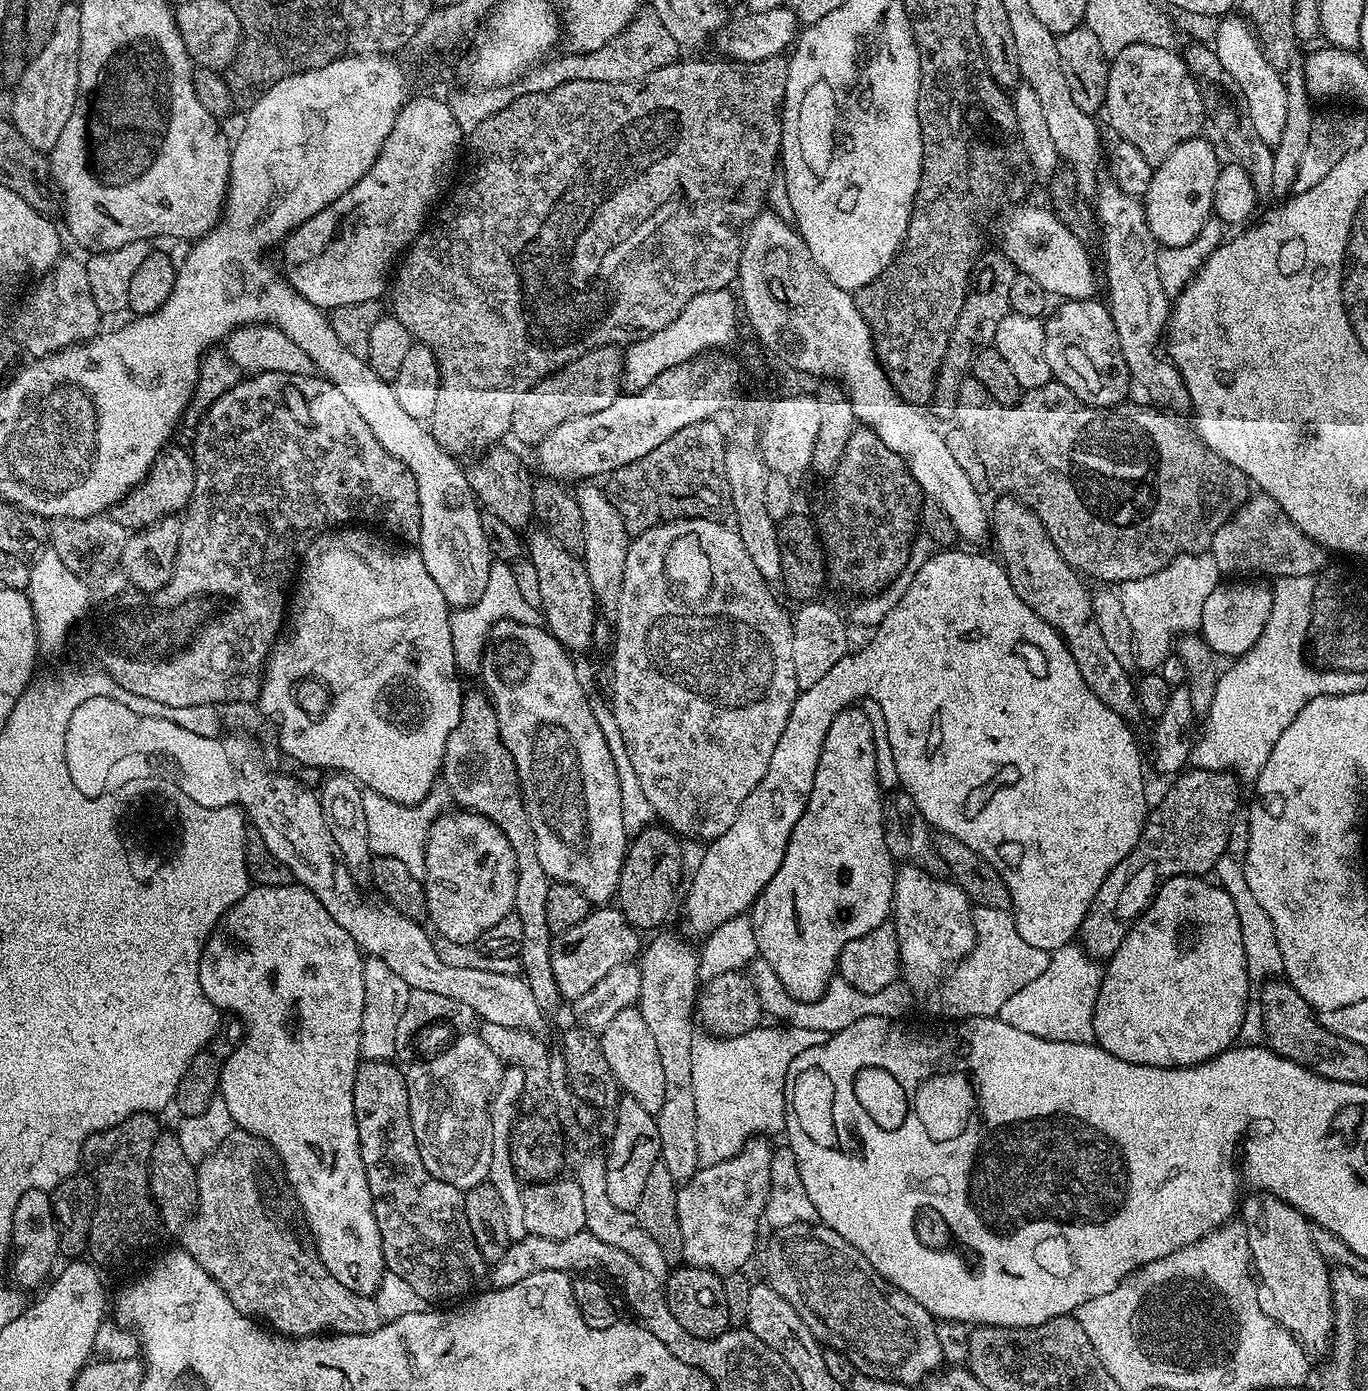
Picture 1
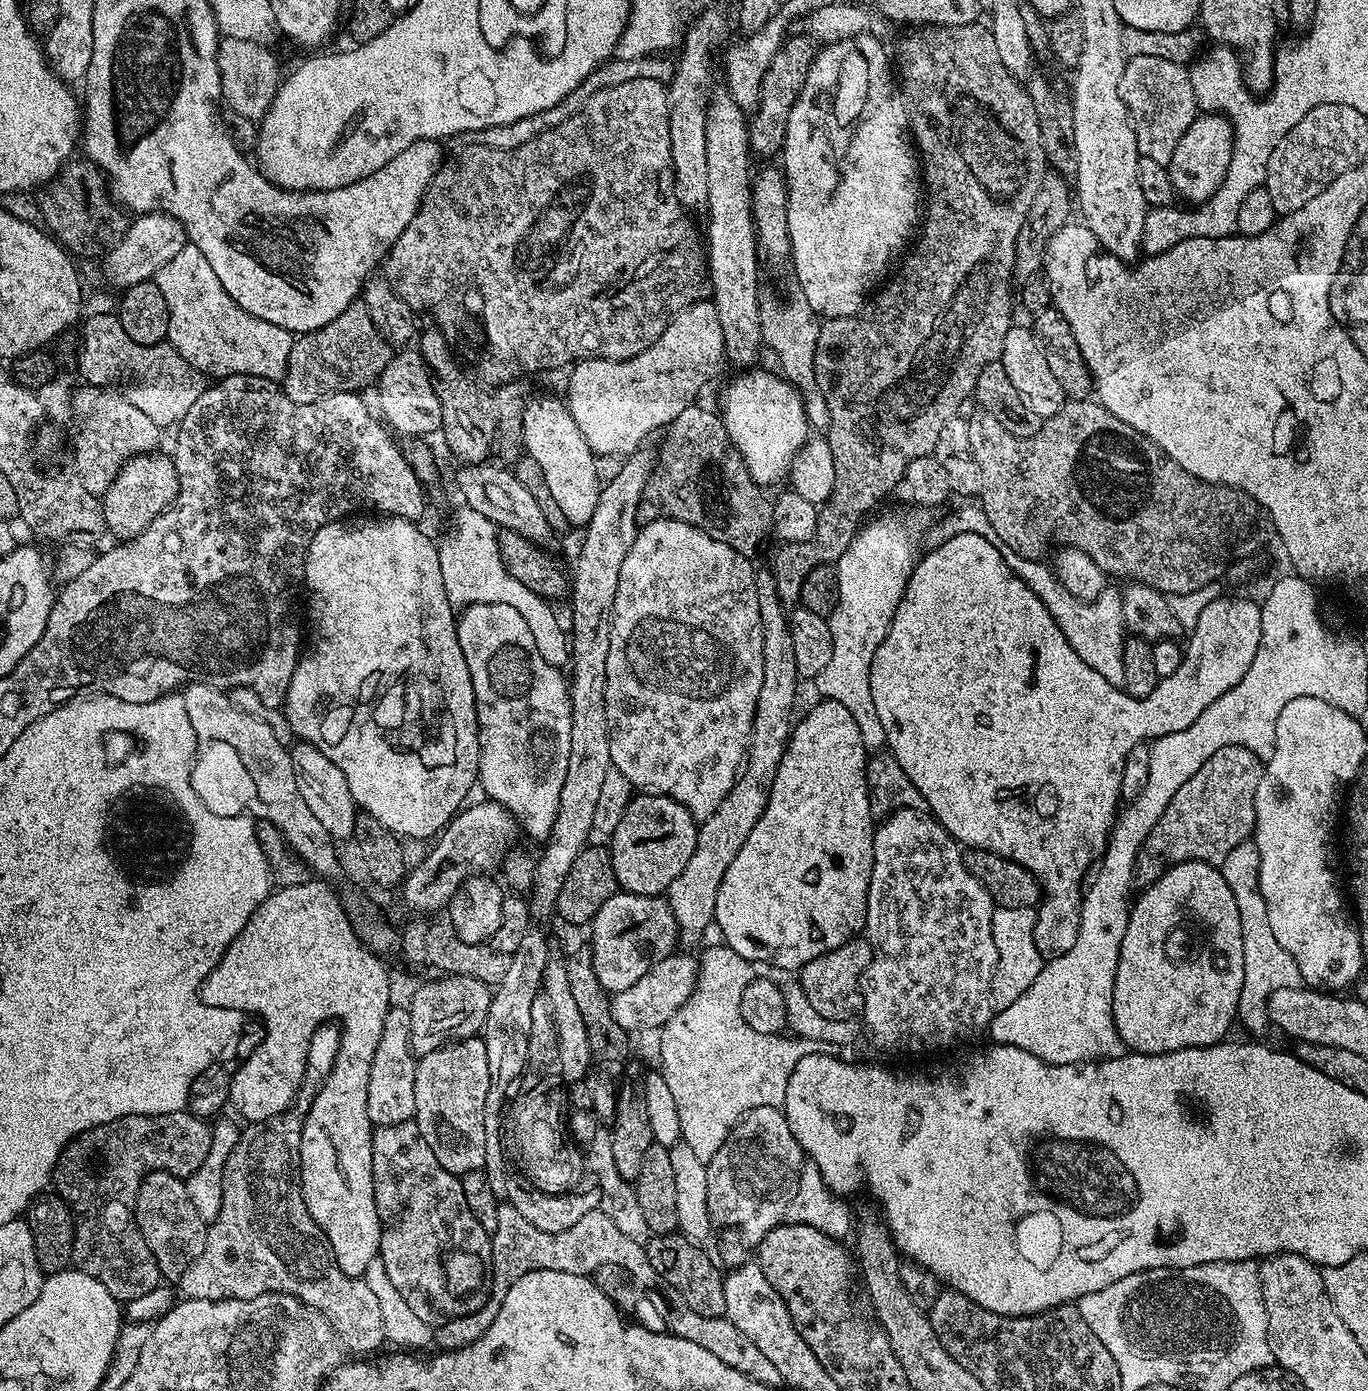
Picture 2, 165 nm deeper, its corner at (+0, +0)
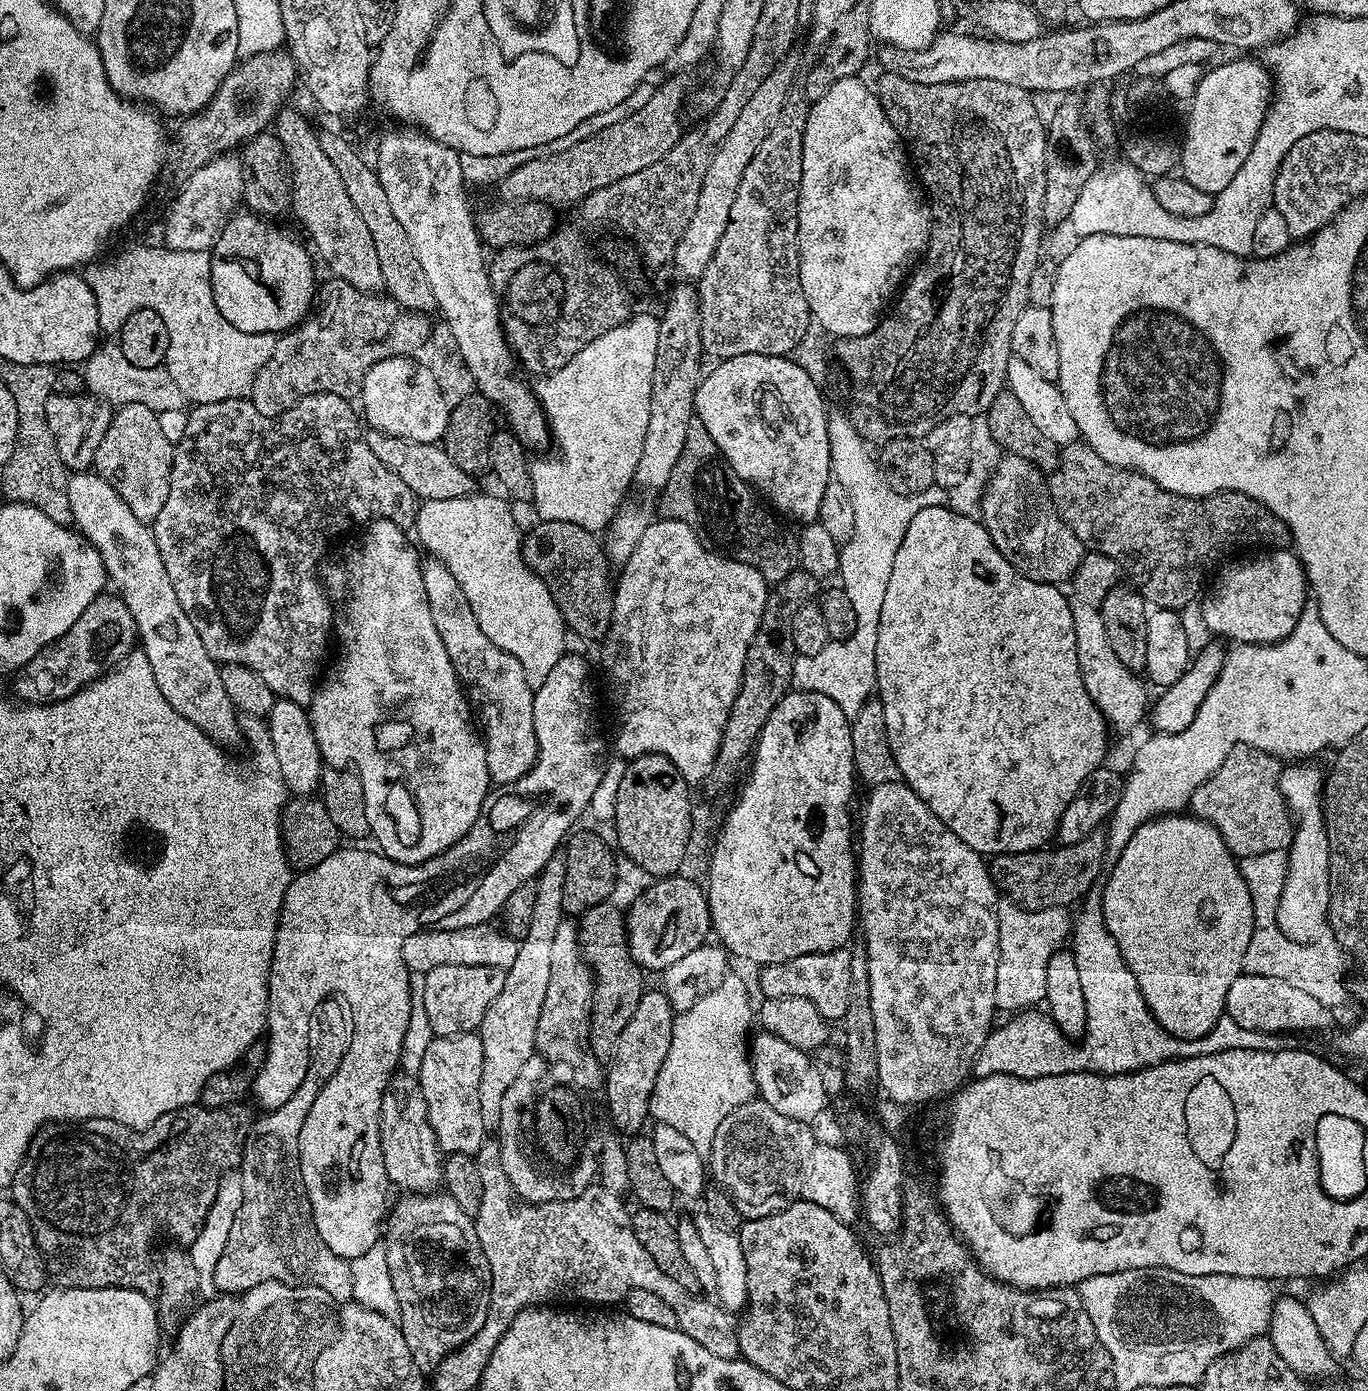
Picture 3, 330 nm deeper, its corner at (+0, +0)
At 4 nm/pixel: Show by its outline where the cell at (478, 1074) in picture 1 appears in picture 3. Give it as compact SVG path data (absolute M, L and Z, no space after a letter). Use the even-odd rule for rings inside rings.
M467 1032L461 1036L436 1036L428 1045L418 1075L420 1089L426 1098L428 1121L434 1130L436 1145L444 1154L473 1155L483 1146L486 1131L482 1122L482 1111L479 1105L479 1079L482 1078L483 1048L476 1032Z

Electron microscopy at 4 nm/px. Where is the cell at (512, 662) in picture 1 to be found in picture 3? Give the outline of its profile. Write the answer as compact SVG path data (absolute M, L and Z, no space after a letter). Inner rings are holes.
M425 559L420 570L422 586L426 586L430 618L434 618L438 634L442 634L442 646L446 646L446 654L450 654L450 662L466 689L482 729L489 781L496 786L514 784L531 770L536 761L534 690L528 684L526 670L522 670L522 662L518 662L518 658L506 654L506 650L494 646L494 642L482 634L482 626L478 626L478 618L474 618L470 602L466 602L458 582L454 582L450 570L446 570L442 561Z

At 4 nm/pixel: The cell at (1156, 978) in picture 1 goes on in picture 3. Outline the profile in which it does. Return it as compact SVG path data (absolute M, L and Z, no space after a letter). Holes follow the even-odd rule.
M1169 814L1140 826L1111 868L1100 892L1104 925L1118 942L1152 1017L1180 1040L1210 1034L1218 1018L1225 1015L1230 986L1245 971L1246 946L1254 934L1254 906L1237 857L1214 826L1191 814Z

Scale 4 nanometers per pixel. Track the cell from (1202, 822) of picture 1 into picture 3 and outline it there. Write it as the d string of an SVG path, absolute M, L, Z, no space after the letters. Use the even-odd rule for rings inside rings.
M1236 744L1226 754L1220 769L1194 790L1191 815L1217 828L1237 858L1270 854L1270 850L1285 851L1292 845L1294 821L1280 789L1281 771L1277 757L1249 744Z

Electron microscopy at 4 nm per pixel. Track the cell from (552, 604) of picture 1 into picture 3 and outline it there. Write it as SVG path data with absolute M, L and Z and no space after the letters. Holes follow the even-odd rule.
M375 430L369 431L366 439L370 450L374 450L374 458L378 458L378 462L398 474L398 478L402 478L402 482L406 482L406 486L421 501L462 498L473 491L473 477L460 466L454 466L454 462L439 443L410 442Z

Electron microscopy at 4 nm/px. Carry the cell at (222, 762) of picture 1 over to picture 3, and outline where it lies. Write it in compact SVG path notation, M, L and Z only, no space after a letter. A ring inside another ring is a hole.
M95 470L72 472L68 477L68 493L75 531L96 547L111 587L113 584L117 588L113 589L130 610L139 643L144 643L142 650L150 662L150 670L154 670L154 682L158 682L162 698L217 744L229 746L241 739L242 724L222 686L221 665L210 658L198 630L194 630L194 622L190 622L186 610L182 610L182 602L178 602L178 594L174 594L151 527L134 518L118 490Z

